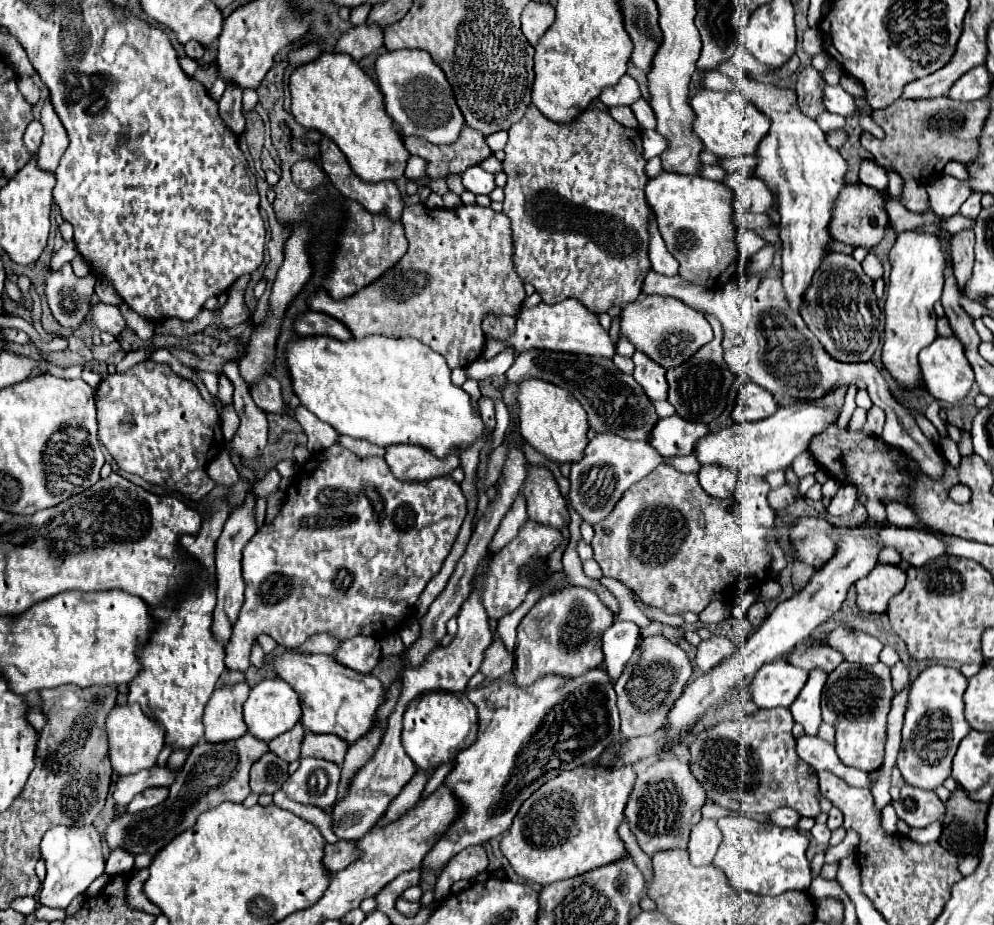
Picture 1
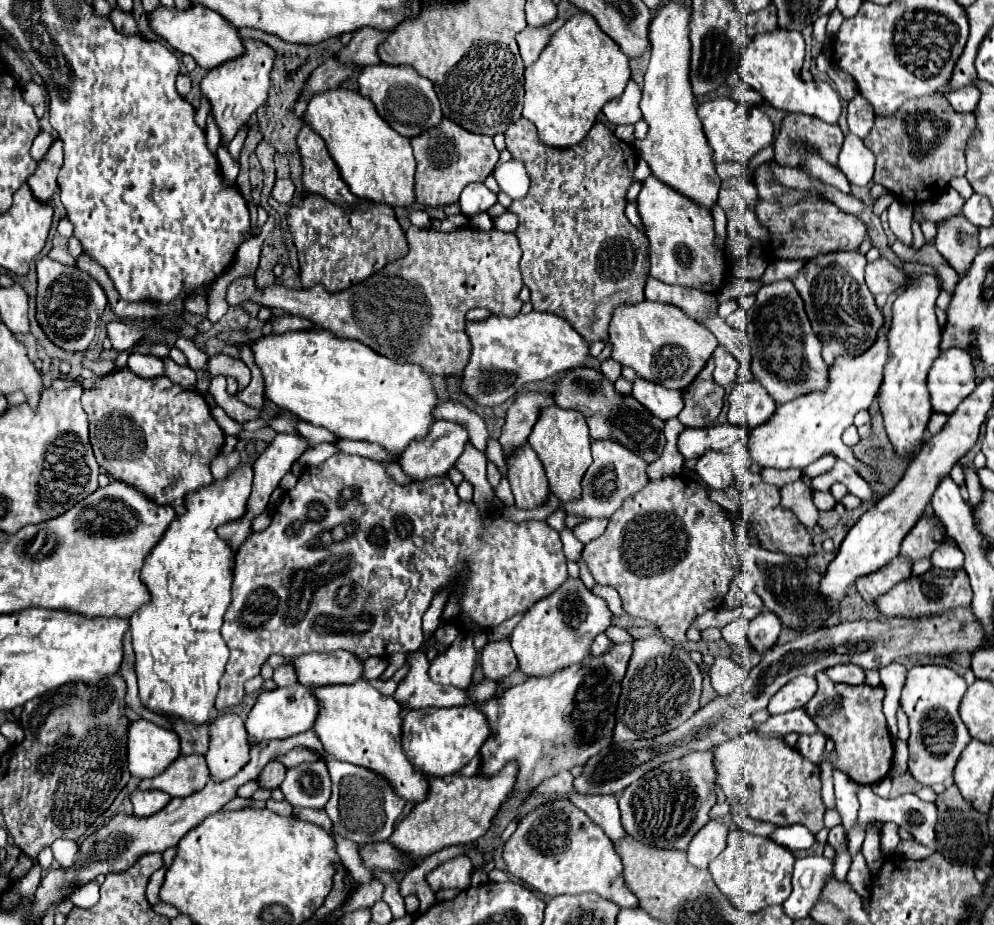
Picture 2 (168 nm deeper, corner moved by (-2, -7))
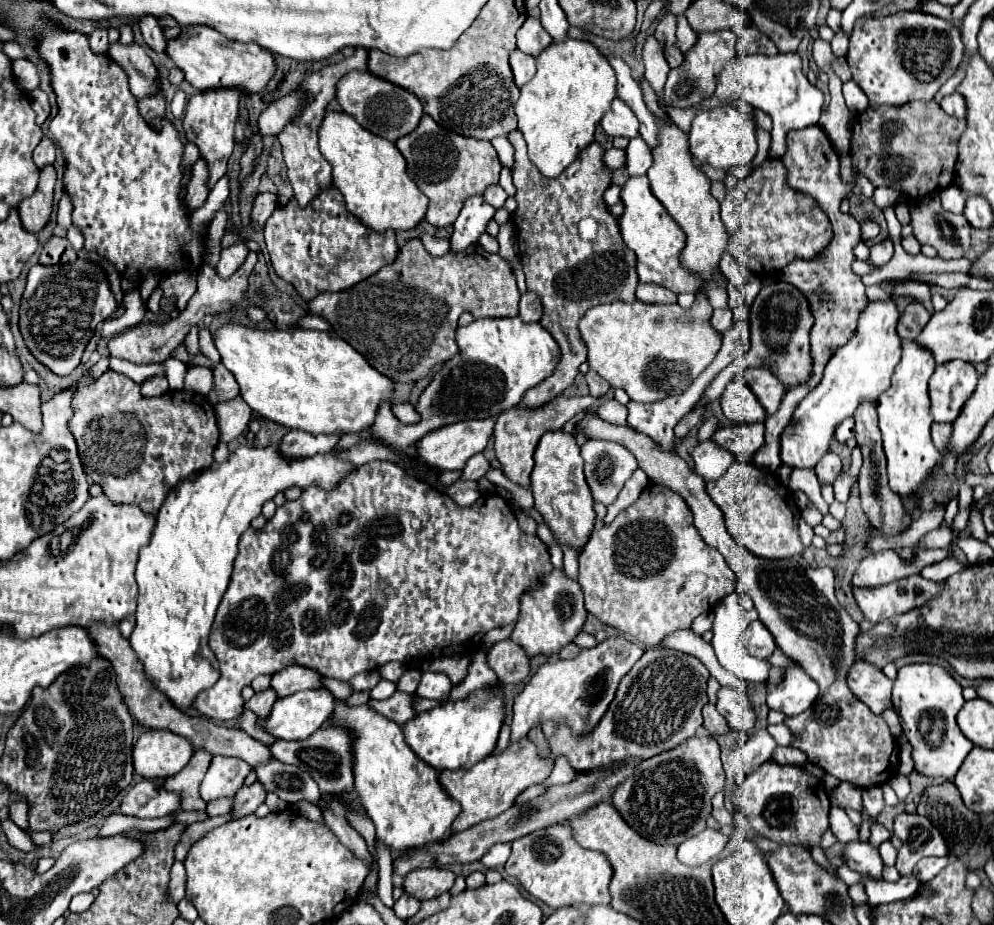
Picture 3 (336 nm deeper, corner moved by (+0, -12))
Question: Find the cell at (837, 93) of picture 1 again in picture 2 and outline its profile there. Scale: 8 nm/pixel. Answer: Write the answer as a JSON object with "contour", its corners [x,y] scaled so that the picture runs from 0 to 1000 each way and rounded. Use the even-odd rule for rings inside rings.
{"contour":[[[787,30],[761,39],[744,61],[741,79],[746,89],[751,89],[757,97],[761,97],[771,110],[775,110],[783,119],[821,125],[833,134],[841,134],[845,125],[845,104],[831,89],[809,90],[805,84],[805,74],[809,65],[809,41],[805,35],[787,35]]]}

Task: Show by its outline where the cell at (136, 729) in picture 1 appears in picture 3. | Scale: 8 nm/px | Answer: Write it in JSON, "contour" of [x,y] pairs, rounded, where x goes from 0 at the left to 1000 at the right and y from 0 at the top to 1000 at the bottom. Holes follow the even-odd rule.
{"contour":[[[151,788],[143,792],[135,805],[135,834],[145,842],[167,842],[187,829],[193,814],[195,810],[187,797]]]}

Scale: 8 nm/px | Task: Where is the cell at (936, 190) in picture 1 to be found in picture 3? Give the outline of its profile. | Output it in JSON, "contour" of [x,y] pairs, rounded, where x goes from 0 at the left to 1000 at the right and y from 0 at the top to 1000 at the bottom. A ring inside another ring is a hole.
{"contour":[[[889,258],[889,261],[881,263],[881,265],[875,269],[875,284],[879,284],[879,286],[889,286],[889,284],[895,282],[895,276],[897,276],[895,258]]]}

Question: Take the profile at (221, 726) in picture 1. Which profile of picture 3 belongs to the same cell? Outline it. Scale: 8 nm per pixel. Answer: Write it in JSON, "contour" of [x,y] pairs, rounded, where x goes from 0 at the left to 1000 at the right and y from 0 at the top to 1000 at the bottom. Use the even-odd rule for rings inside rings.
{"contour":[[[213,818],[211,831],[201,849],[201,862],[207,868],[221,862],[235,862],[252,834],[254,829],[239,818]]]}

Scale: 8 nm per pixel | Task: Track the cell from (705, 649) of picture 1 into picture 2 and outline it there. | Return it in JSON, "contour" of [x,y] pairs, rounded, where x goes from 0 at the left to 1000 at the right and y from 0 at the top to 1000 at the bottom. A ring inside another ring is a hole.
{"contour":[[[722,709],[718,720],[714,722],[716,744],[722,748],[722,752],[736,750],[740,744],[746,742],[751,731],[753,729],[748,726],[748,722],[744,718],[740,718],[736,711],[728,711],[728,709]]]}

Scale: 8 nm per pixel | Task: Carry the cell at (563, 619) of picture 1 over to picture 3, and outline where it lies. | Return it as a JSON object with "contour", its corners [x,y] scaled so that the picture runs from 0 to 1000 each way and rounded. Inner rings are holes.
{"contour":[[[557,615],[553,622],[549,622],[549,626],[543,632],[539,632],[535,639],[531,639],[525,645],[525,658],[515,684],[515,693],[519,697],[525,697],[531,710],[537,710],[537,708],[561,710],[565,699],[573,697],[577,689],[586,684],[590,667],[592,663],[588,656],[584,632],[571,626],[565,617]]]}

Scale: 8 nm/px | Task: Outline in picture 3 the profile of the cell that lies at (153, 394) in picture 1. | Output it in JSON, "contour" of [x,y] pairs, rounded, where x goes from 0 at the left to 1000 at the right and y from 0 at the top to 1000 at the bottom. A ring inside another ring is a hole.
{"contour":[[[107,401],[101,410],[85,418],[80,416],[72,434],[74,451],[70,453],[70,464],[76,472],[87,514],[103,524],[105,535],[109,535],[111,542],[139,546],[145,555],[159,557],[159,550],[167,542],[167,533],[171,533],[179,520],[213,503],[213,488],[219,481],[221,468],[215,442],[205,427],[169,423],[161,429],[145,429],[139,421],[141,418],[133,410],[117,401]]]}

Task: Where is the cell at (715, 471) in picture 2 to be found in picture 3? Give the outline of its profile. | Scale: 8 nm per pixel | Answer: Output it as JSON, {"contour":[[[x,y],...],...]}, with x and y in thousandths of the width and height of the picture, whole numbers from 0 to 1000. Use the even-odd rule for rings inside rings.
{"contour":[[[706,477],[700,481],[696,488],[698,494],[698,509],[708,518],[708,520],[718,520],[722,516],[728,516],[730,507],[738,501],[738,492],[726,483],[722,483],[716,477]]]}

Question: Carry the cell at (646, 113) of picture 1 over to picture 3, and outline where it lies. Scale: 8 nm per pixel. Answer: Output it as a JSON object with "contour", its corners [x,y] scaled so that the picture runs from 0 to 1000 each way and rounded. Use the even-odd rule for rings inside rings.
{"contour":[[[638,148],[634,150],[634,157],[630,159],[632,165],[632,174],[630,174],[630,185],[638,191],[638,189],[650,189],[652,181],[656,178],[656,168],[654,168],[654,159],[650,157],[650,152],[646,152],[646,148]]]}

